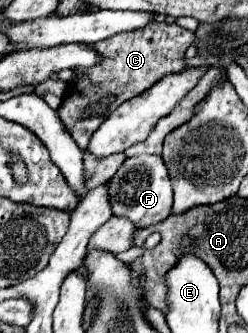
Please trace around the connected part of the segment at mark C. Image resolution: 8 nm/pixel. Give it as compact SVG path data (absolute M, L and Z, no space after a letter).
M161 21L161 23L151 23L151 27L131 31L127 35L113 35L111 39L99 41L97 51L105 55L105 61L89 69L75 69L83 73L85 79L79 79L73 85L73 89L59 107L59 117L73 135L79 149L87 149L91 135L105 121L105 115L87 115L87 111L107 111L107 115L111 115L123 101L143 93L163 75L183 71L185 67L183 57L187 47L193 43L193 39L195 39L193 31L179 27L177 23Z

